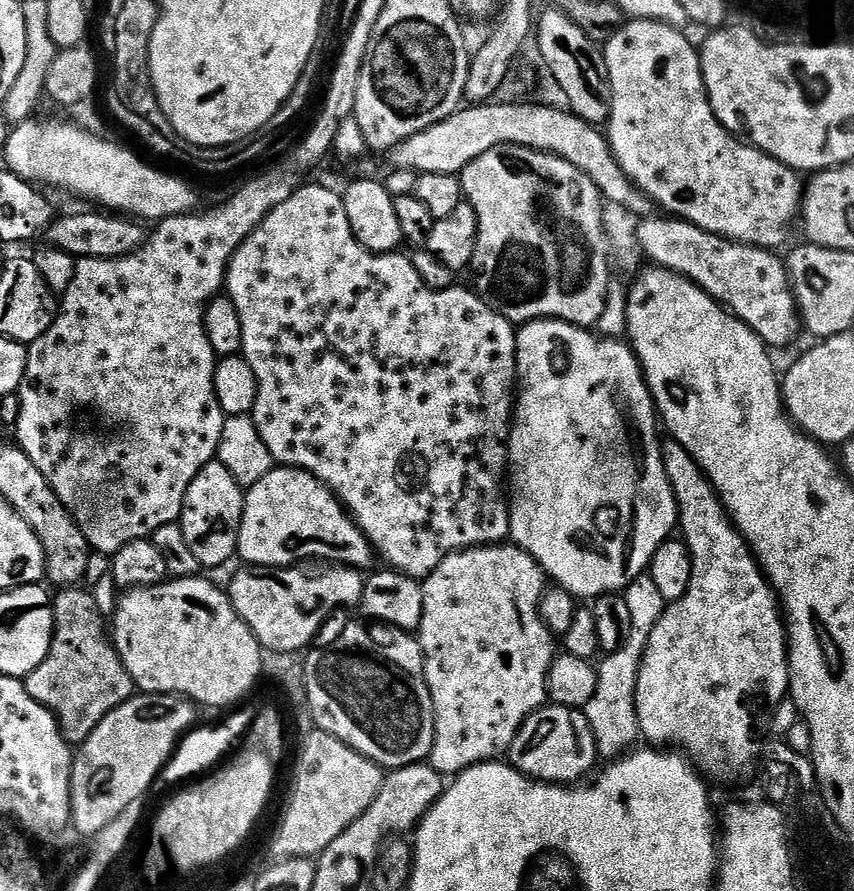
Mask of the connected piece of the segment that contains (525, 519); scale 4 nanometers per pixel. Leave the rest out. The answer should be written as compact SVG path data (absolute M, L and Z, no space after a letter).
M531 320L529 324L519 325L516 333L516 379L518 381L518 391L514 396L514 419L511 421L510 431L508 433L507 467L507 471L510 473L510 507L508 510L510 540L511 543L525 548L525 550L544 567L545 573L547 573L551 579L553 576L554 579L552 580L575 598L581 598L581 596L595 598L597 596L604 596L608 592L617 594L623 593L624 589L630 586L630 582L634 582L634 578L643 576L649 571L649 565L652 563L655 552L673 535L671 532L673 531L675 533L678 528L676 495L674 494L672 483L666 474L664 463L662 462L662 454L660 453L661 441L659 439L656 440L656 416L644 404L640 404L636 408L636 356L624 343L625 341L623 339L602 336L587 328L578 328L575 324L567 324L564 320Z

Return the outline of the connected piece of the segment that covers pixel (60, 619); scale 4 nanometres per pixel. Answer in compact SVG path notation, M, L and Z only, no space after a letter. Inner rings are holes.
M73 586L71 588L65 588L57 591L54 596L54 603L52 606L52 613L56 615L56 628L52 631L52 645L50 650L46 654L46 658L42 662L42 666L38 666L33 670L26 678L28 685L28 693L30 698L34 698L42 706L46 706L55 714L56 720L60 724L60 732L64 735L65 740L73 746L79 746L84 743L85 740L90 738L90 734L98 727L106 717L108 717L113 710L118 706L122 706L127 700L131 700L134 695L134 685L130 674L126 670L126 666L120 660L119 654L116 653L116 645L112 643L110 639L109 629L106 627L106 620L100 617L100 608L96 605L96 600L88 592L83 592L83 587Z

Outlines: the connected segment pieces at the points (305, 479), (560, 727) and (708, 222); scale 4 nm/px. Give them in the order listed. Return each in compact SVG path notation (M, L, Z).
M273 467L262 482L247 489L244 498L244 513L240 523L238 556L245 565L283 568L296 566L301 562L327 562L343 564L345 568L364 570L374 560L374 549L356 521L348 515L347 508L340 499L318 478L314 478L302 468Z
M549 703L528 715L514 742L508 747L506 756L513 768L526 776L531 776L533 780L565 786L583 781L580 779L592 767L595 769L596 760L598 761L596 739L583 711L554 703Z
M632 18L621 23L620 27L616 29L616 33L603 45L602 51L608 71L608 85L612 88L612 109L606 125L608 145L612 147L612 153L615 154L616 161L620 163L622 170L646 193L652 200L653 205L660 207L661 204L668 211L665 213L686 220L707 232L713 232L716 236L722 236L725 240L734 240L737 244L749 244L755 248L780 250L780 247L788 240L788 227L795 220L797 223L800 216L800 205L804 199L805 185L794 169L786 167L782 162L778 162L773 156L768 156L751 143L745 142L743 139L740 141L740 138L720 125L720 120L714 114L708 91L704 85L704 75L700 69L700 54L697 45L692 45L683 36L684 34L681 29L673 28L670 24L663 24L661 20L637 20Z

